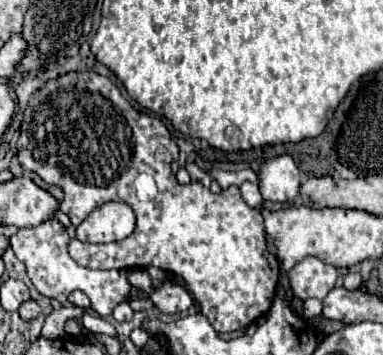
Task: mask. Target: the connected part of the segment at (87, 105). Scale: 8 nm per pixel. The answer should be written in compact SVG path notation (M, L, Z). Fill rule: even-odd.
M84 71L84 73L66 73L66 75L60 75L56 79L50 79L42 89L38 89L30 101L28 101L28 107L24 111L24 117L22 117L22 123L20 123L20 139L18 139L18 163L22 169L26 171L34 171L38 173L48 185L58 185L62 191L64 191L64 201L60 203L60 211L64 211L72 225L80 225L88 213L96 207L100 207L102 203L108 203L108 201L128 201L128 205L140 205L140 225L134 229L134 233L122 241L116 241L116 243L106 243L106 245L92 245L92 243L82 243L78 239L70 239L70 255L84 267L90 267L90 269L124 269L124 271L132 271L132 269L146 269L148 265L152 267L158 267L178 279L184 281L186 289L192 293L192 297L198 301L200 309L204 311L206 319L210 321L210 325L214 327L216 333L230 333L230 331L238 331L238 329L244 329L248 327L254 319L258 319L262 313L266 313L272 305L272 299L274 299L274 291L276 291L277 283L280 276L279 262L277 258L268 251L266 247L266 233L264 233L264 217L262 217L262 209L268 209L268 211L280 211L284 207L290 207L290 203L272 203L272 201L262 201L262 207L256 207L252 209L250 205L244 203L244 199L240 197L240 187L238 185L232 185L220 193L212 193L210 189L206 189L204 185L180 185L176 181L176 175L170 171L170 163L174 159L178 159L178 145L174 143L168 127L156 119L156 117L150 117L138 109L134 109L124 97L122 93L118 91L118 87L104 75L98 75L96 71ZM140 173L150 173L158 185L158 197L154 201L140 201L134 193L134 177L138 177Z

